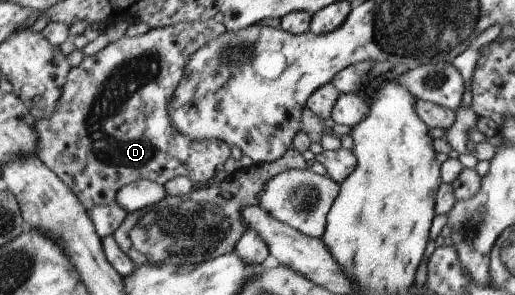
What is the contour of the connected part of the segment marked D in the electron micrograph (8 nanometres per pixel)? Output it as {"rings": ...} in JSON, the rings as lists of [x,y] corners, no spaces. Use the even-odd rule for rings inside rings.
{"rings":[[[212,18],[203,22],[177,23],[173,26],[154,28],[147,31],[145,35],[139,35],[137,37],[122,36],[118,41],[109,43],[106,47],[103,47],[103,49],[98,53],[95,53],[95,55],[84,57],[77,67],[68,70],[60,94],[58,95],[57,102],[54,104],[52,116],[49,116],[47,119],[44,118],[43,120],[39,119],[35,121],[33,125],[34,135],[36,136],[34,155],[45,165],[45,167],[50,171],[53,171],[53,174],[57,175],[57,178],[73,193],[73,195],[75,195],[75,198],[84,208],[87,216],[90,215],[88,212],[93,207],[114,204],[117,191],[120,191],[125,185],[136,180],[148,180],[163,186],[166,181],[172,180],[175,177],[186,176],[187,179],[192,182],[210,182],[211,177],[216,171],[215,166],[218,163],[224,164],[225,160],[230,157],[230,147],[219,140],[191,140],[188,139],[187,136],[178,133],[175,130],[175,127],[171,124],[168,113],[169,101],[171,100],[175,89],[178,87],[180,80],[184,77],[185,67],[189,57],[195,51],[204,47],[207,43],[219,38],[225,31],[222,23],[217,23],[217,21],[214,21]]]}

